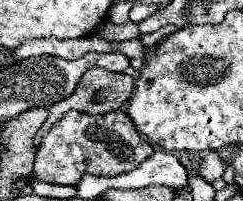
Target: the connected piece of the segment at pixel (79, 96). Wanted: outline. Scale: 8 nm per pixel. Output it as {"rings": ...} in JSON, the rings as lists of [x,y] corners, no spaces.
{"rings":[[[100,67],[88,69],[88,71],[84,73],[84,77],[80,79],[76,91],[74,91],[68,99],[62,99],[62,101],[58,101],[58,103],[54,103],[54,105],[50,107],[50,115],[48,115],[46,123],[42,125],[42,129],[40,129],[38,135],[34,137],[34,145],[38,147],[40,141],[42,141],[44,131],[46,131],[48,127],[52,127],[56,121],[60,121],[70,109],[84,111],[84,113],[92,113],[92,115],[104,115],[104,113],[108,113],[108,111],[118,111],[118,109],[130,99],[132,91],[134,91],[134,79],[132,79],[130,75],[126,75],[126,73],[110,73],[110,71],[100,69]]]}

